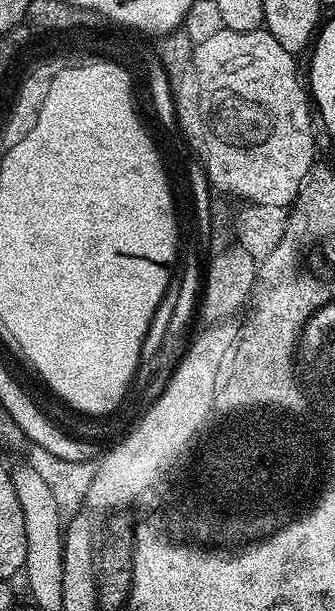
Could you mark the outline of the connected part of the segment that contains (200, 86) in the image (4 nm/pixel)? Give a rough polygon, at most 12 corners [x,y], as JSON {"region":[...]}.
{"region":[[270,32],[196,45],[175,103],[204,177],[292,205],[311,96]]}

